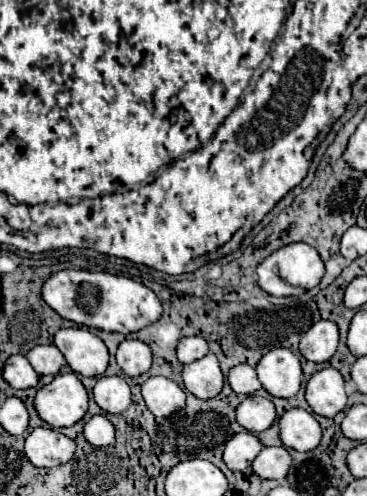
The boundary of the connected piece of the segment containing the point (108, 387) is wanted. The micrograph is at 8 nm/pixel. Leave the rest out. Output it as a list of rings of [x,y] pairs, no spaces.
[[[119,375],[101,377],[93,387],[93,399],[105,413],[123,413],[131,405],[131,389]]]

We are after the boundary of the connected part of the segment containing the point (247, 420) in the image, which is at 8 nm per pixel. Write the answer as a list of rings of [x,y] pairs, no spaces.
[[[249,395],[235,409],[235,417],[243,429],[251,433],[259,433],[259,431],[265,431],[275,421],[277,413],[269,399],[259,397],[259,395]]]

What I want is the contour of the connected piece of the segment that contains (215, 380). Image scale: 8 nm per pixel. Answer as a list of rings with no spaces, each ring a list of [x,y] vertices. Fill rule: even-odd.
[[[207,353],[203,359],[187,363],[183,369],[183,383],[189,393],[199,399],[211,399],[221,393],[223,373],[219,369],[217,357]]]

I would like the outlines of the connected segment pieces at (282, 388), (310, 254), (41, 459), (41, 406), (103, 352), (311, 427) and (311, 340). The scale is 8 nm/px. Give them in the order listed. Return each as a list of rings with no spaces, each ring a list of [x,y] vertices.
[[[285,347],[271,349],[257,363],[257,375],[263,389],[273,397],[293,397],[301,387],[301,363]]]
[[[291,243],[281,247],[279,251],[271,253],[259,267],[257,267],[257,277],[259,277],[259,287],[267,291],[273,297],[289,297],[289,295],[301,295],[315,285],[319,285],[321,277],[325,273],[323,261],[319,253],[307,245],[307,243]]]
[[[37,427],[25,437],[25,455],[37,467],[57,467],[75,453],[75,441],[49,427]]]
[[[59,373],[35,395],[39,417],[51,427],[71,427],[87,413],[87,391],[75,373]]]
[[[83,327],[59,329],[55,333],[53,343],[63,353],[67,365],[75,373],[83,377],[97,377],[105,373],[109,363],[107,347],[89,329],[83,329]]]
[[[289,409],[279,417],[279,437],[289,449],[311,451],[321,441],[321,427],[305,409]]]
[[[317,321],[309,331],[307,339],[299,341],[299,351],[307,361],[325,363],[335,355],[339,343],[339,331],[333,321]]]

